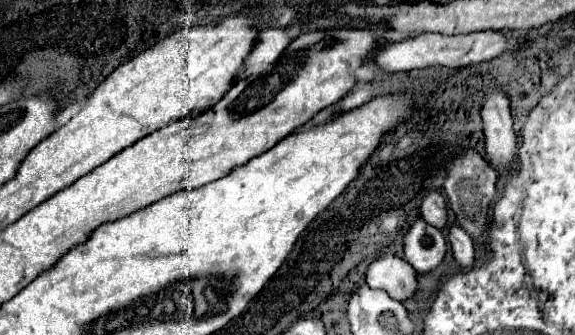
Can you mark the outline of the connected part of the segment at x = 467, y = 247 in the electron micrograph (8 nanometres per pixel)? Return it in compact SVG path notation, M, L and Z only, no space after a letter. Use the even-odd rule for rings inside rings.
M450 225L450 229L448 229L448 241L452 243L454 259L458 261L458 265L460 265L462 269L474 267L476 251L474 251L474 241L470 239L470 235L468 235L462 227Z

